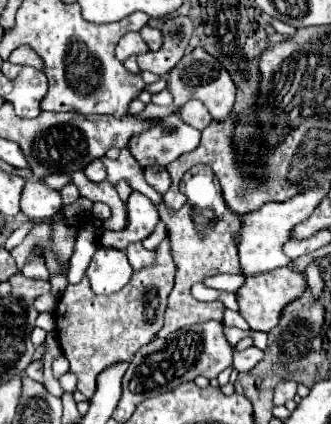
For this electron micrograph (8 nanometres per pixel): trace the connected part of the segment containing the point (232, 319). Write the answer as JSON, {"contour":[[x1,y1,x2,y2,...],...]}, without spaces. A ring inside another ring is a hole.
{"contour":[[224,310,224,324,226,326,238,326,238,328,248,328,248,324,246,324,246,320,240,316,240,312,236,312,236,310]]}

